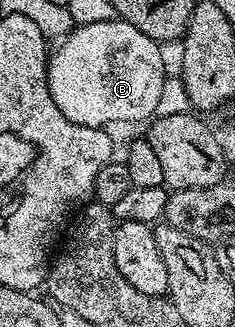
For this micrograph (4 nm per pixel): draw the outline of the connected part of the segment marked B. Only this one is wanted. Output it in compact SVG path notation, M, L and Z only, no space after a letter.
M116 17L109 21L97 21L93 25L76 26L58 45L60 47L56 51L54 48L50 52L47 74L53 101L59 104L61 113L69 121L82 127L107 129L112 126L110 123L139 123L155 115L165 78L164 48L145 37L141 29L133 29L133 25Z

